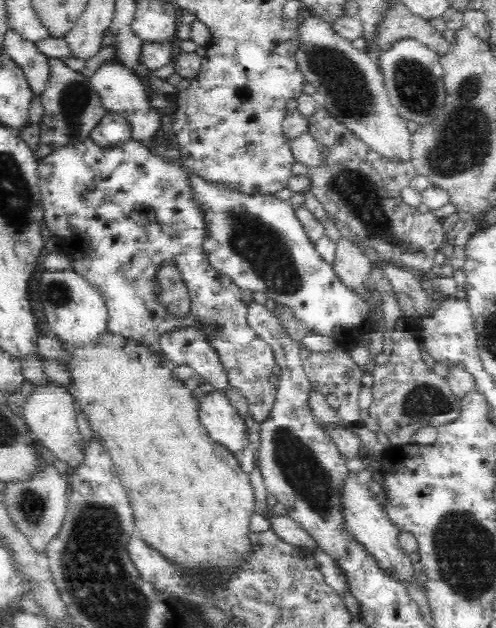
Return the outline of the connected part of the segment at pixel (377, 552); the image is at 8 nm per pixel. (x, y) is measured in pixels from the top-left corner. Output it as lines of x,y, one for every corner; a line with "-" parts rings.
347,470
340,485
340,517
343,528
357,543
361,544
376,560
382,569
391,569
393,574
402,579
412,579
413,564
402,552
396,541
396,528
392,527
384,509
381,508
376,496
368,489
370,474
368,472
350,472

